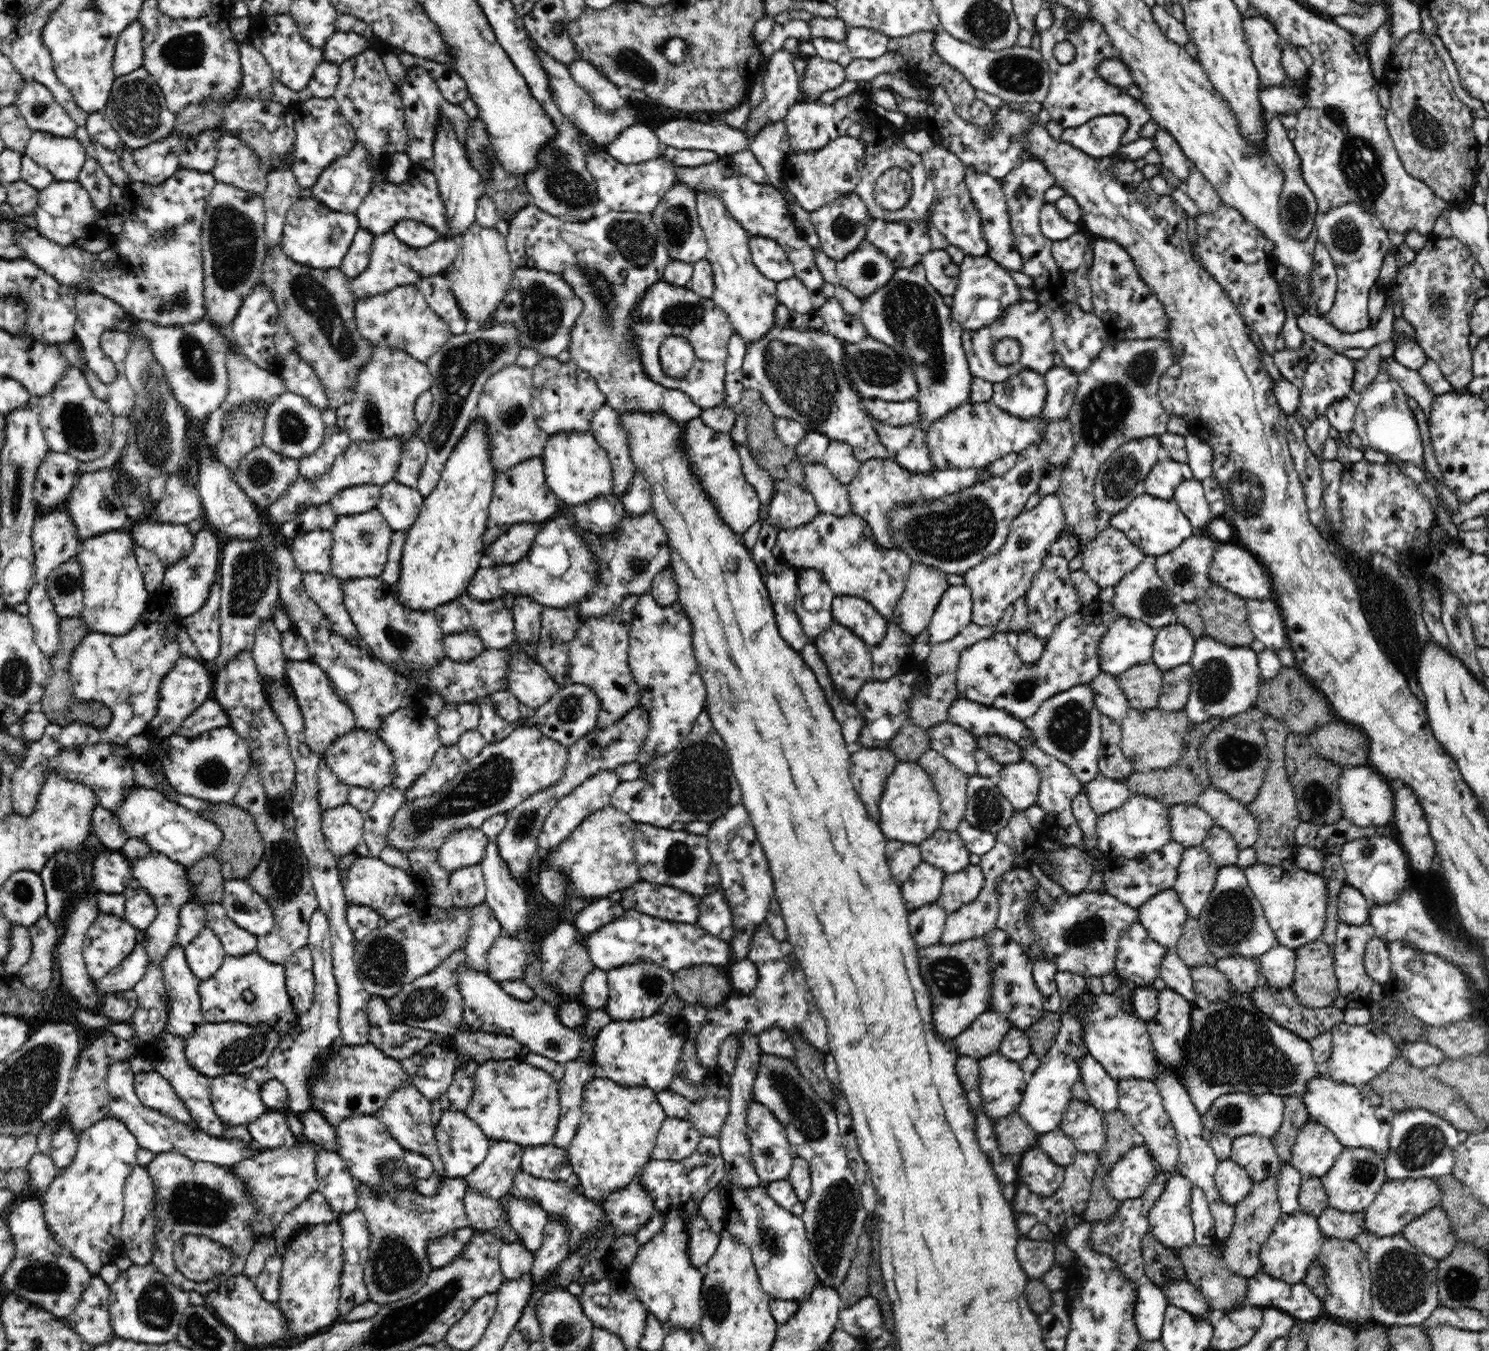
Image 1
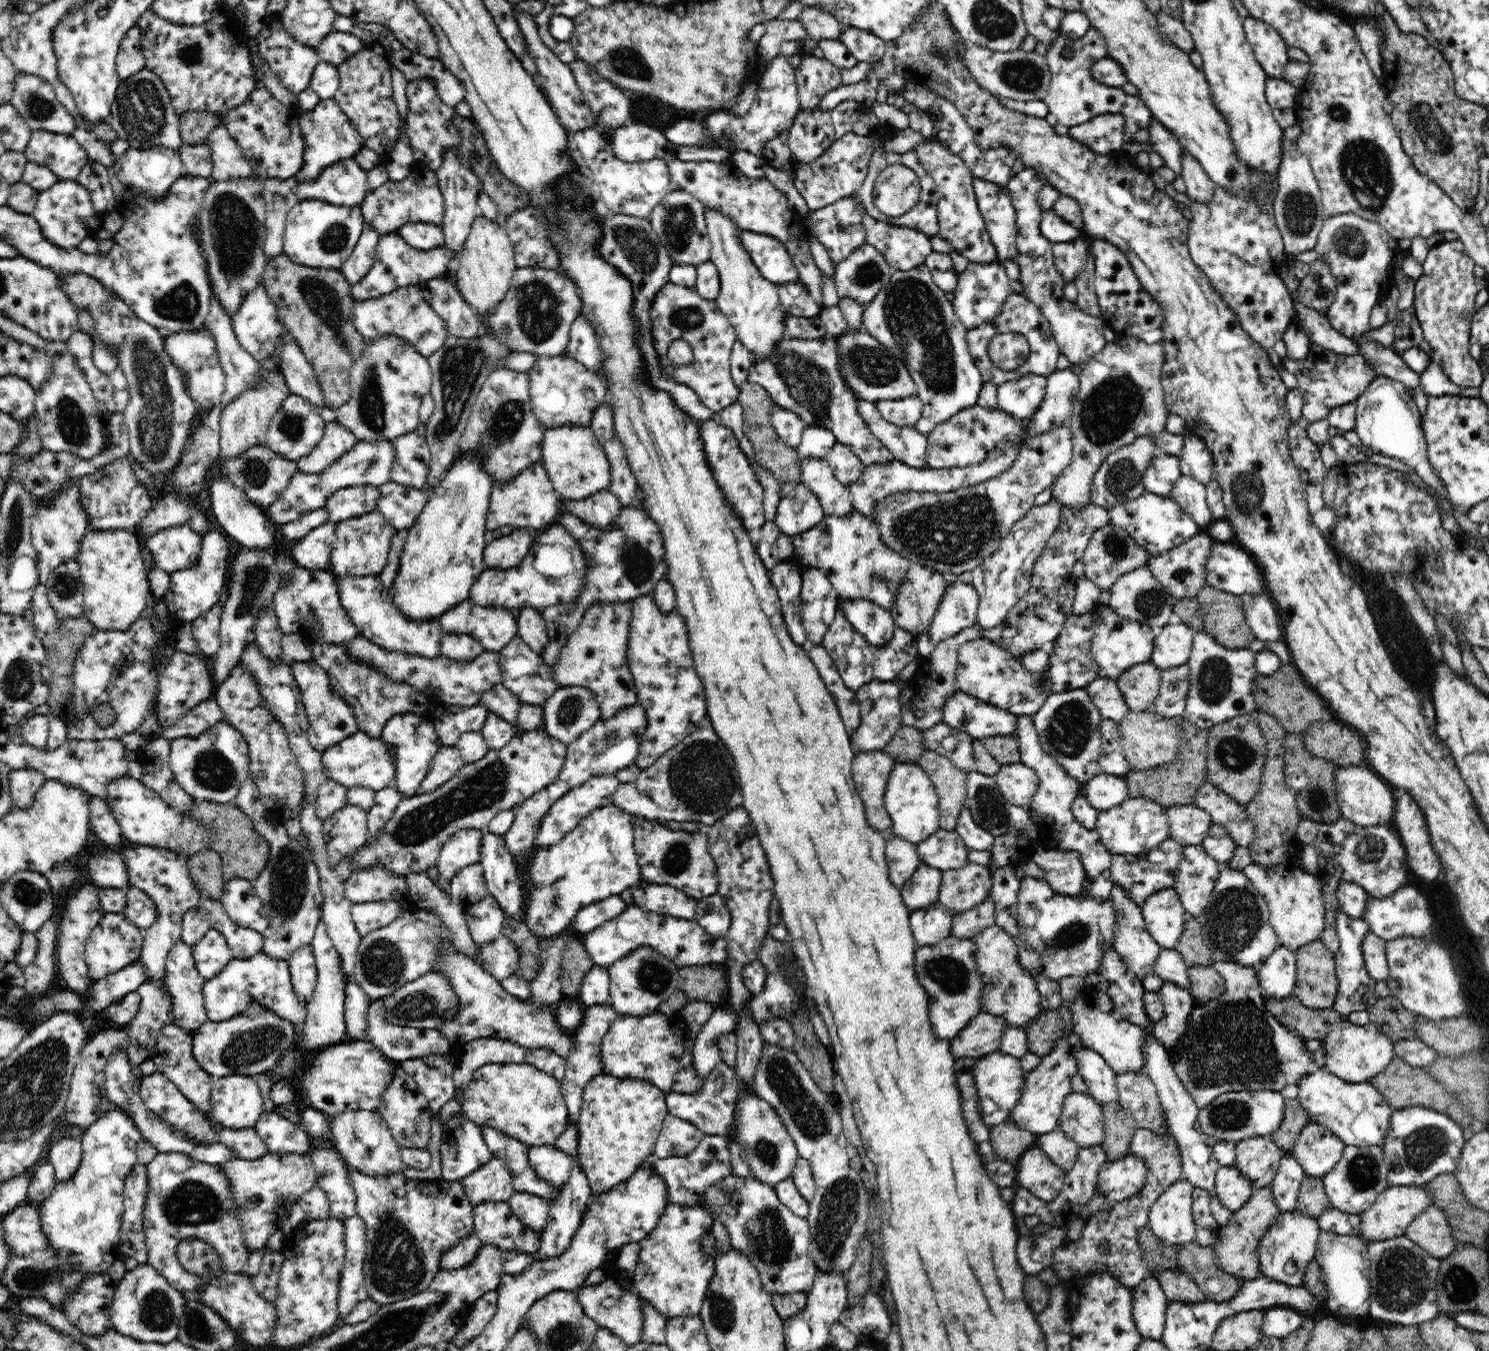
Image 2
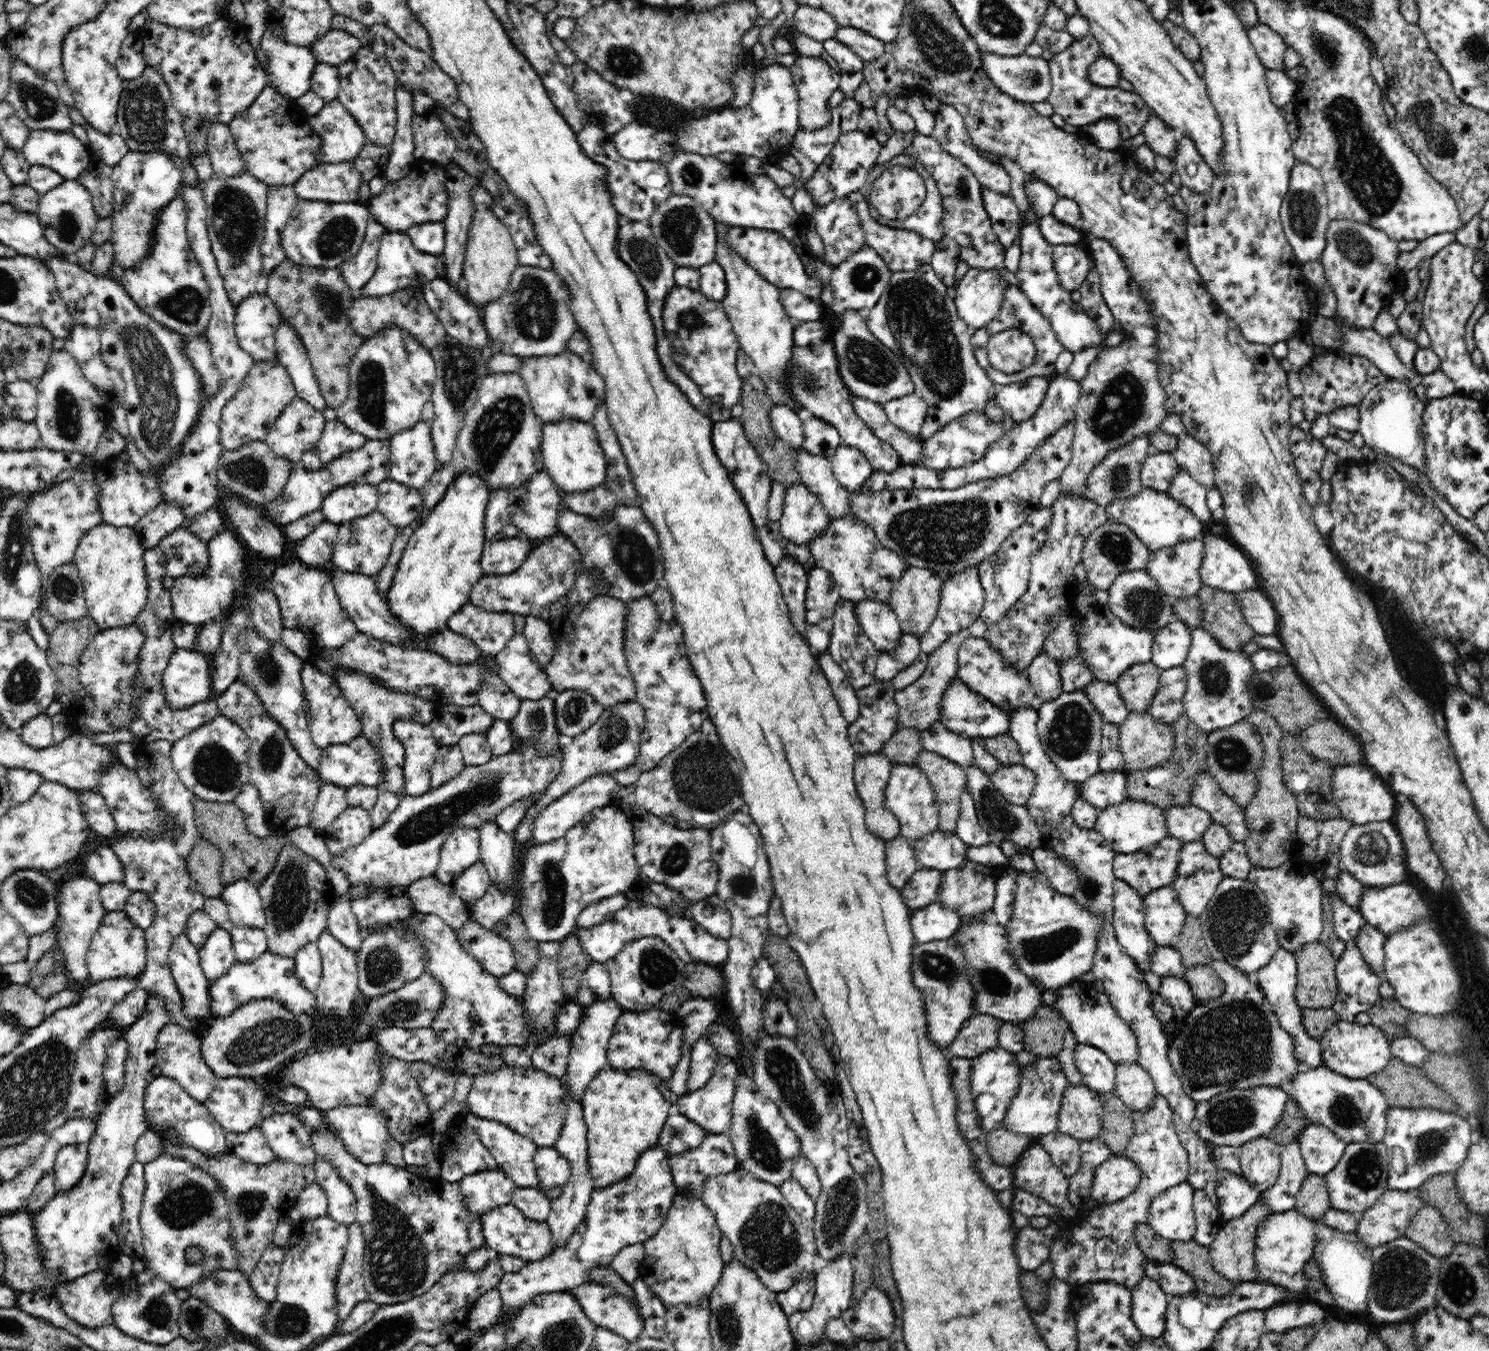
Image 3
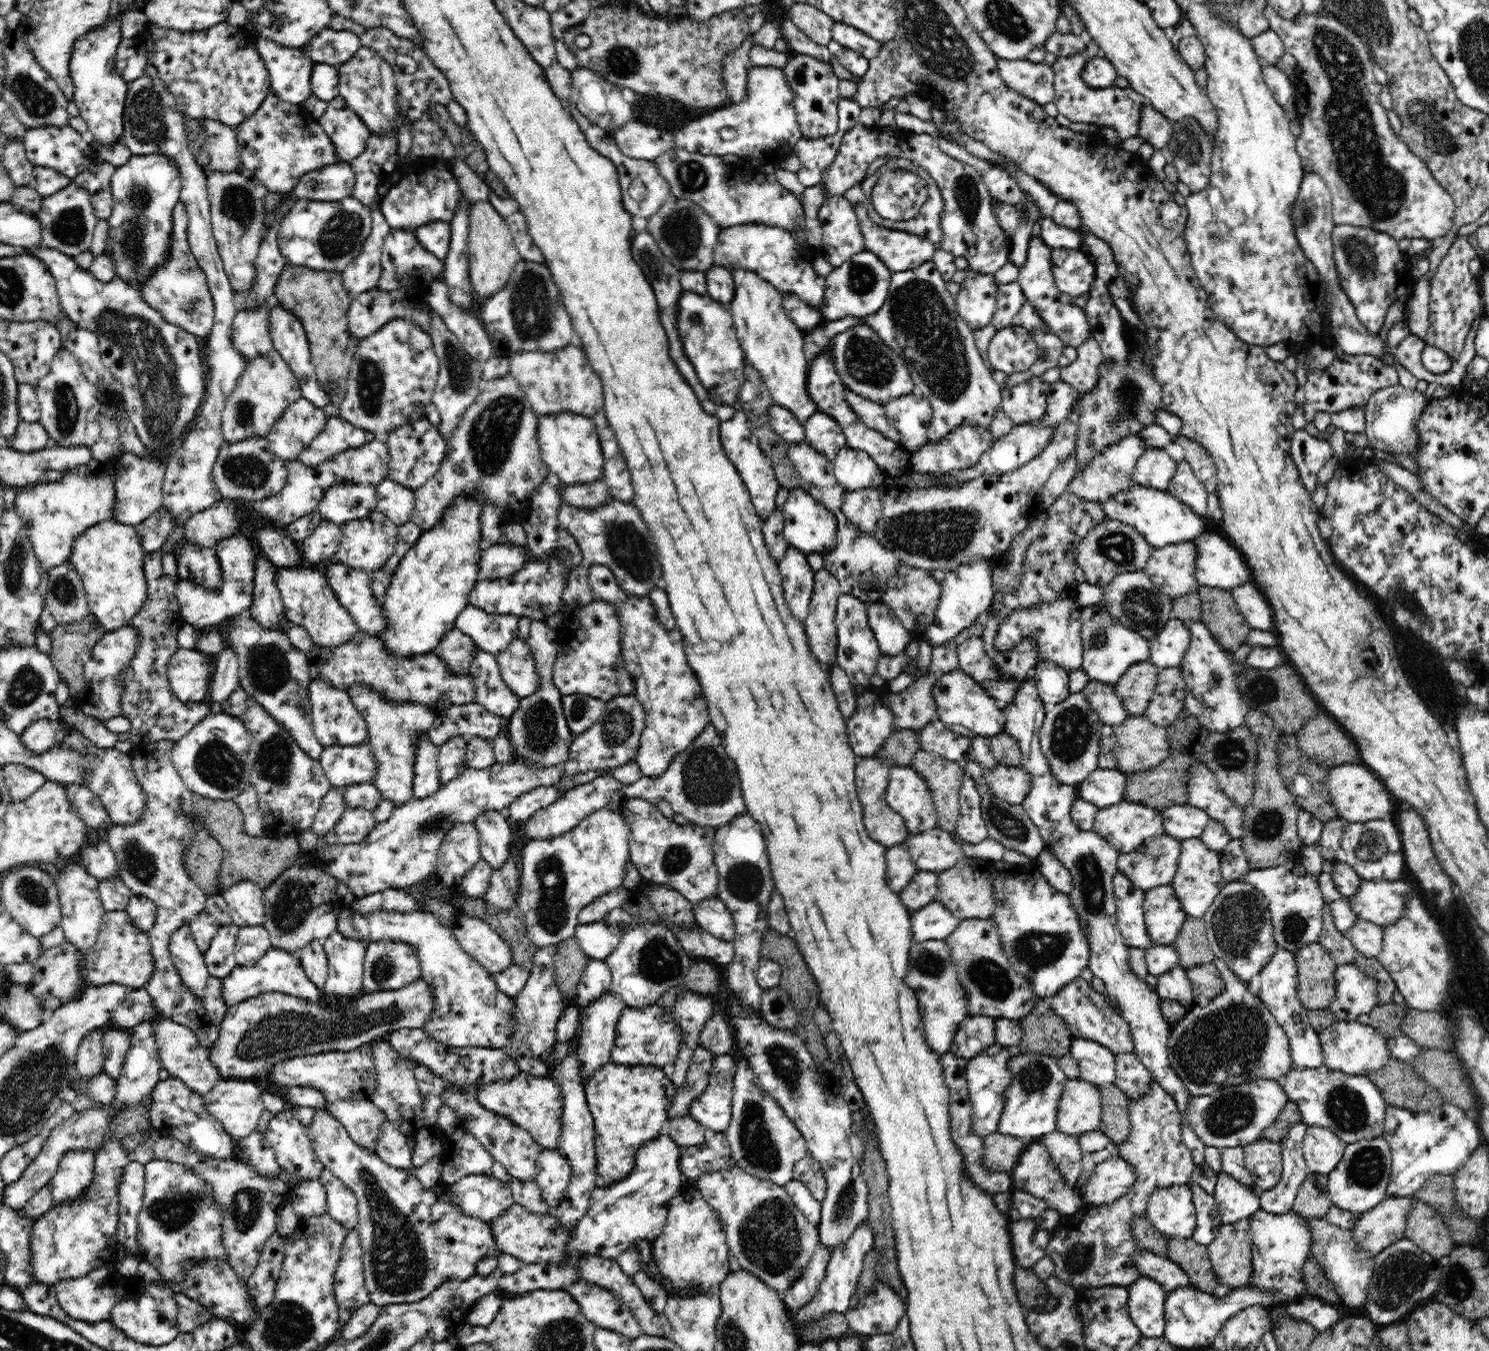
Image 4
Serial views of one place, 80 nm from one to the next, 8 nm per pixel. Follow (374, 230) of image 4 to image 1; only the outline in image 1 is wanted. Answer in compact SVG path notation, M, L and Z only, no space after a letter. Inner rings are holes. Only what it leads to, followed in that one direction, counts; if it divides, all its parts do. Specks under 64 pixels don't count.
M362 227L356 230L356 234L352 238L352 244L350 244L350 248L348 248L348 252L342 258L339 266L342 269L342 273L348 279L356 279L362 272L365 272L369 262L370 252L372 252L374 237L374 233Z

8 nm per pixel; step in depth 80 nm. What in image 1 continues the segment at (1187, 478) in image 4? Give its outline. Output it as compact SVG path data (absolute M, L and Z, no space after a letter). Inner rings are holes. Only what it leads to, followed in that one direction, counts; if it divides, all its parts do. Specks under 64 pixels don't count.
M1196 478L1182 481L1176 487L1172 499L1178 505L1178 509L1186 515L1194 530L1206 528L1213 518L1205 490L1201 481Z

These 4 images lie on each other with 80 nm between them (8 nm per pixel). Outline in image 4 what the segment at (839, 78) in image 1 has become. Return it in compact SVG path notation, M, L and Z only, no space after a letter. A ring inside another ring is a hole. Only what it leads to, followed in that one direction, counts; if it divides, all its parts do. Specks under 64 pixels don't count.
M793 54L788 64L784 66L783 71L784 74L787 75L789 85L796 97L794 102L795 111L797 114L797 121L799 122L799 129L803 137L823 138L832 136L832 134L838 130L837 101L839 94L837 88L839 79L832 72L830 64L808 55Z

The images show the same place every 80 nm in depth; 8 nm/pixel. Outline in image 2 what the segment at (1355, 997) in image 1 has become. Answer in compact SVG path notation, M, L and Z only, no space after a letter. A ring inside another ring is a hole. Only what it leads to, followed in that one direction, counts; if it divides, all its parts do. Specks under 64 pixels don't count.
M1340 913L1337 916L1336 926L1338 935L1338 950L1333 954L1335 957L1335 973L1339 980L1339 987L1333 1004L1333 1009L1340 1014L1348 1015L1356 1010L1368 1010L1371 1002L1375 999L1373 987L1376 984L1365 967L1363 957L1363 940L1371 931L1369 924L1365 919L1350 919L1348 915Z

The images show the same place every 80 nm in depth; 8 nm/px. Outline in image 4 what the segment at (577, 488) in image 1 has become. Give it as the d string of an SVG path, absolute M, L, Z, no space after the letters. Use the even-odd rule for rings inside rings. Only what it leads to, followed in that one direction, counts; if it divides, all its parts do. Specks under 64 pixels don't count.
M578 414L540 417L537 439L548 472L555 474L564 486L592 483L603 477L603 452L596 427L590 418Z

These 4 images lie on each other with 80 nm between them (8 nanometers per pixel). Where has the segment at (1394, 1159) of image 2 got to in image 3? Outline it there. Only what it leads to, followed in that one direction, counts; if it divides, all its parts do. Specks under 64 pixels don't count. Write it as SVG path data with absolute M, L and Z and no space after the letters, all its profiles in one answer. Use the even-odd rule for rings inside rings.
M1391 1108L1387 1116L1387 1130L1383 1144L1388 1152L1402 1150L1404 1170L1389 1170L1388 1186L1392 1190L1419 1189L1433 1176L1454 1173L1462 1162L1466 1152L1472 1145L1472 1128L1466 1118L1452 1112L1444 1112L1430 1108Z

